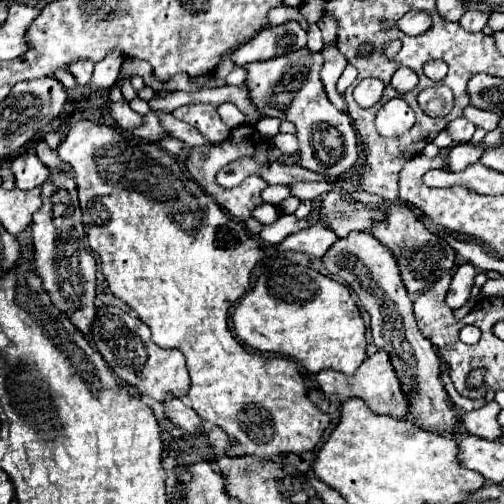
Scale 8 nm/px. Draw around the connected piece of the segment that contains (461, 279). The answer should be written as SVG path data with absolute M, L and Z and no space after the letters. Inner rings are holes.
M464 263L458 267L458 271L452 277L452 285L446 297L446 303L450 309L460 309L470 299L470 289L474 285L474 277L478 275L476 267L470 263Z

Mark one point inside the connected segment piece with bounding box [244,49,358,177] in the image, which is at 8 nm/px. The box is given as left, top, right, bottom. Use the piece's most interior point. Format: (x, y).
(288, 87)

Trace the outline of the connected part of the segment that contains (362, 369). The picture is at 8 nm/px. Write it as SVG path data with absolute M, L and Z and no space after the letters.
M382 349L376 351L374 355L366 357L354 375L344 375L344 373L336 373L332 369L324 369L316 375L316 379L326 395L336 395L340 401L360 397L370 405L372 411L378 411L380 415L390 415L390 417L400 417L400 419L404 419L408 415L408 405L406 405L404 393L400 389L400 383L394 375L394 367L390 363L390 357Z

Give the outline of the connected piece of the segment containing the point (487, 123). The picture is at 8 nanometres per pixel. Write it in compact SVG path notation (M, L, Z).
M468 105L468 107L464 109L464 117L466 117L468 121L472 121L476 127L482 127L482 129L486 129L486 131L496 129L498 123L500 123L500 119L502 119L502 115L498 115L498 113L482 111L482 109L476 109L476 107L472 107L472 105Z

